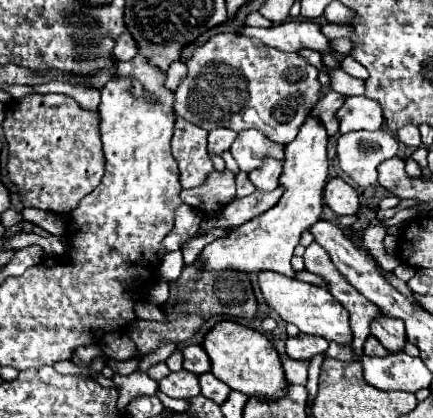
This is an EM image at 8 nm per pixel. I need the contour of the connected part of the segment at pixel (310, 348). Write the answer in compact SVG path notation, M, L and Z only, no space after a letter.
M296 335L286 339L286 353L290 359L312 359L314 355L322 355L328 349L328 341L310 335Z

